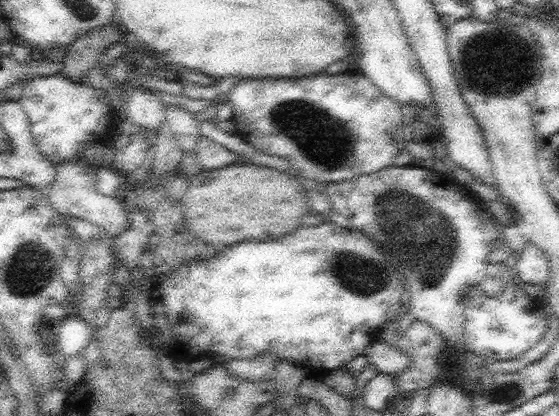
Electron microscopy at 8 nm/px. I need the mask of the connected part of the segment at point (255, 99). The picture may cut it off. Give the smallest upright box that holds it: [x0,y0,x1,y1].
[225,71,410,184]

